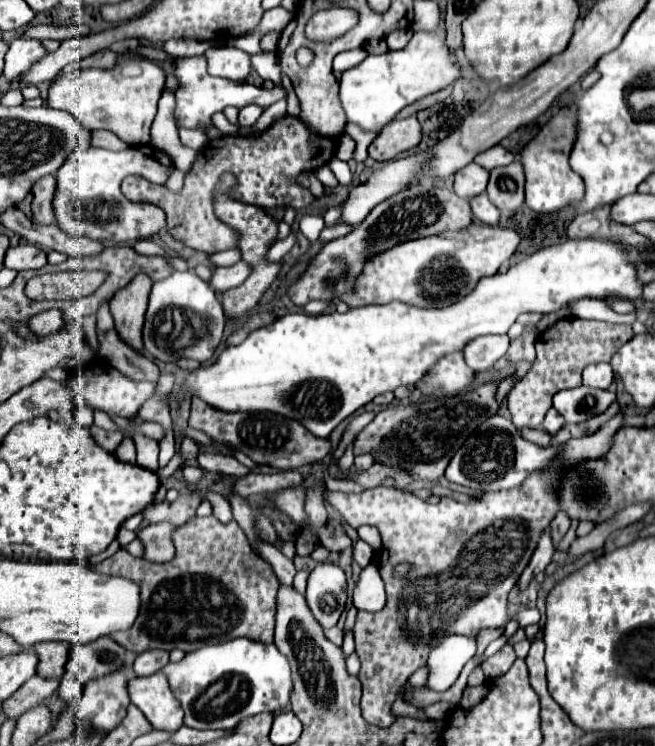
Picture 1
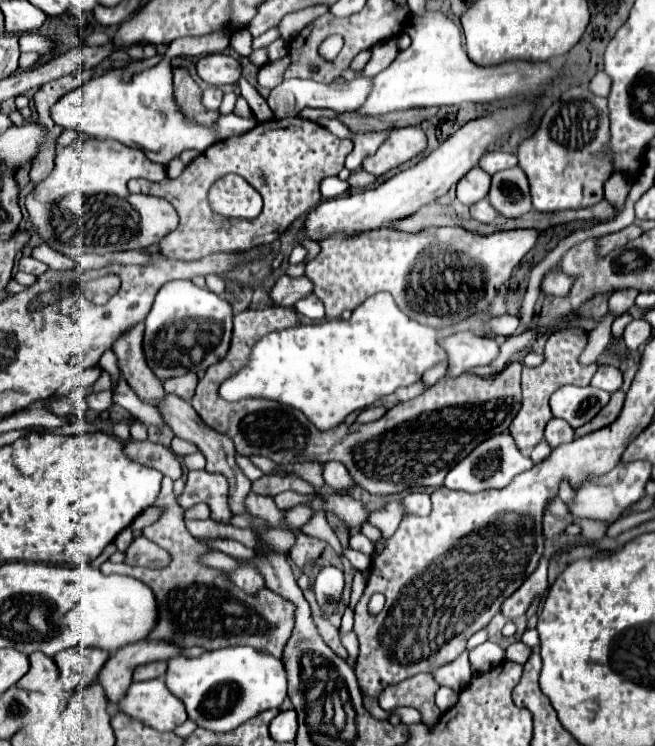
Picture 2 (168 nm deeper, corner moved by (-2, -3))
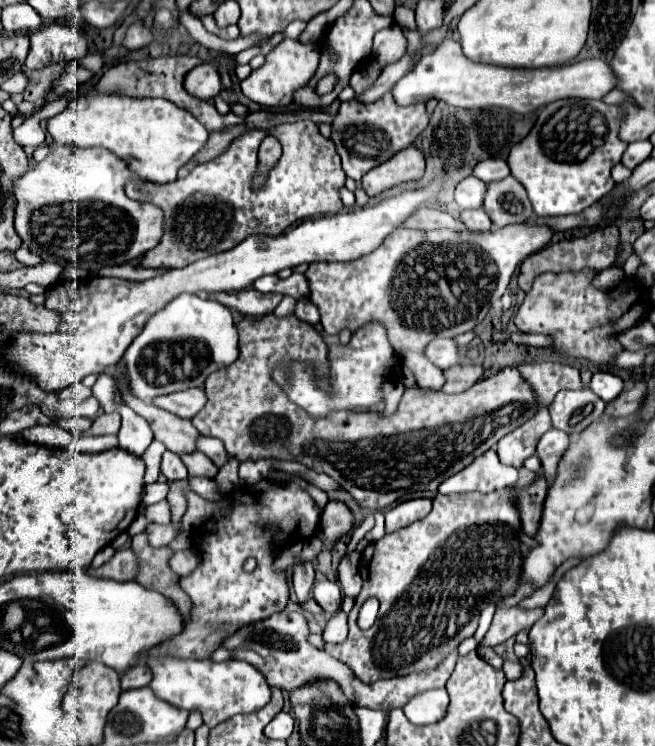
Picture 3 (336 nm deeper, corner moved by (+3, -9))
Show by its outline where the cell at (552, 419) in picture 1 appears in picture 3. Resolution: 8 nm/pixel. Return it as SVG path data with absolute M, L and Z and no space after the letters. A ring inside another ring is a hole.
M551 428L545 432L537 444L537 456L541 460L541 472L551 482L555 478L555 468L567 446L573 441L573 437L565 432L559 432L557 428Z

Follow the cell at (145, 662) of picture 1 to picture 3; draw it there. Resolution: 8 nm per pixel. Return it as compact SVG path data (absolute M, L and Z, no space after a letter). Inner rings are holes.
M137 664L133 668L129 668L123 676L121 676L121 688L123 690L131 690L131 688L143 688L151 682L153 674L145 664Z

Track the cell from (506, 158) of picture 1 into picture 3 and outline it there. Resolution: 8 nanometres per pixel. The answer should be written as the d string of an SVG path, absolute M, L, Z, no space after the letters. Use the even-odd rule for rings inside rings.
M487 158L473 168L473 176L487 184L495 182L495 180L503 180L507 174L509 174L509 166L501 158Z

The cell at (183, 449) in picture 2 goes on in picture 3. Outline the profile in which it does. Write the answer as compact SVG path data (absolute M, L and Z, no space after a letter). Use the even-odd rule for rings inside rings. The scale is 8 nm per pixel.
M193 452L193 454L187 454L187 456L181 456L181 460L185 462L191 476L213 478L219 472L219 468L215 468L215 464L211 464L211 460L203 452Z

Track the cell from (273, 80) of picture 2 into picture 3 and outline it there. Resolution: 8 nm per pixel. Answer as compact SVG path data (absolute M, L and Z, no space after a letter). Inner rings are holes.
M281 40L267 56L265 56L265 64L257 70L253 70L243 82L241 82L241 92L265 106L265 108L285 108L289 104L293 104L293 94L307 86L311 76L315 74L315 68L319 66L319 48L315 44L301 44L299 40Z

